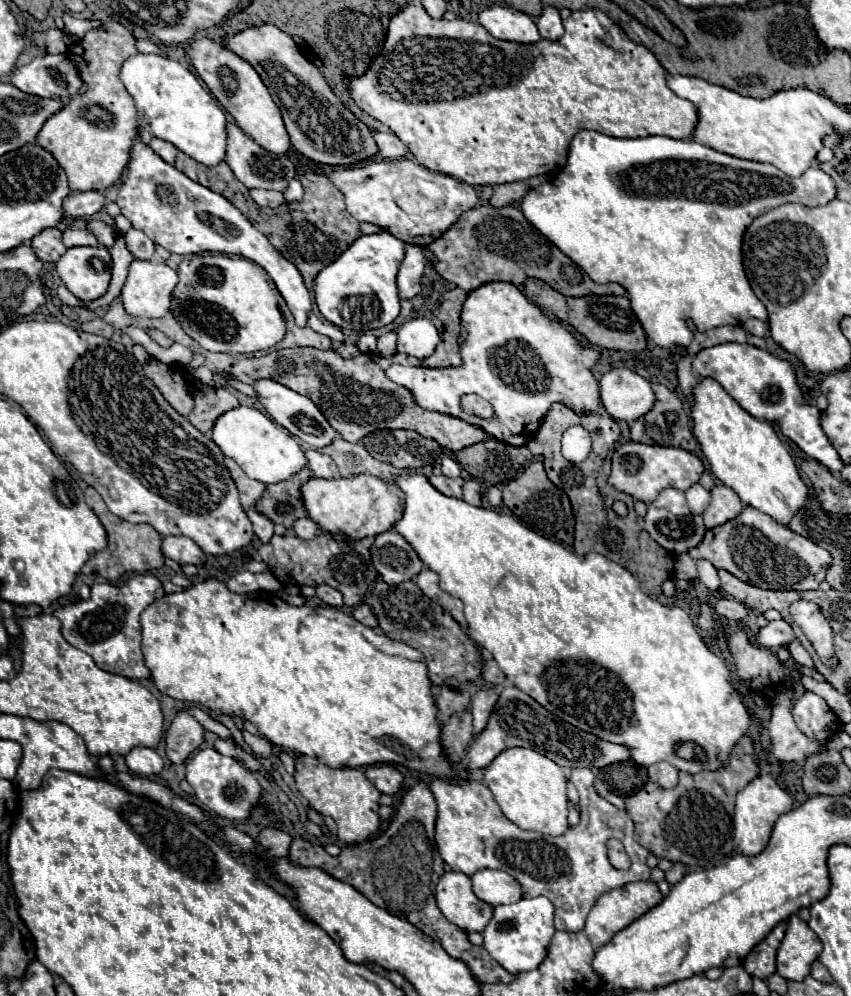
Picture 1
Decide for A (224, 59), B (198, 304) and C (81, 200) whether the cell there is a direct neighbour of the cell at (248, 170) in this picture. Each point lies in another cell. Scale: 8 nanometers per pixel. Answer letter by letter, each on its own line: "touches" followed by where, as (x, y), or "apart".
A: touches (255, 140)
B: apart
C: apart

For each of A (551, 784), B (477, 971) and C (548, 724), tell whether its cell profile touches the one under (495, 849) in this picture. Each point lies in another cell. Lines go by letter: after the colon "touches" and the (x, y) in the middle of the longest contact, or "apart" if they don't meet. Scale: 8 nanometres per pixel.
A: touches (513, 821)
B: touches (434, 824)
C: touches (583, 767)

